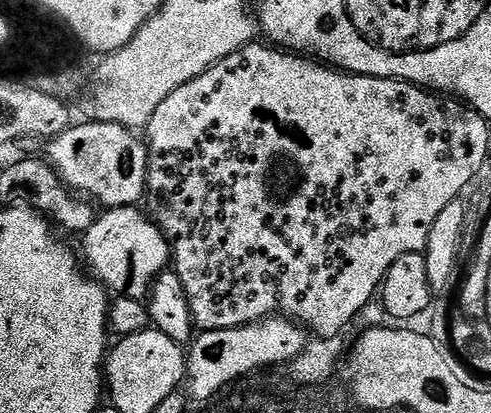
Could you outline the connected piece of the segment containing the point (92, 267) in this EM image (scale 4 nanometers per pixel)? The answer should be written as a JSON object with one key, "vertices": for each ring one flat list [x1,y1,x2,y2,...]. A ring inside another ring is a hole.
{"vertices":[[124,205,118,209,105,209,96,218,94,225,83,234,83,240,85,240,83,261,88,272,100,281,110,294,145,301,152,290,154,281,170,268,171,254,169,240,165,238,163,231,151,220,148,212,141,210,140,213,139,210,140,208,132,205]]}

